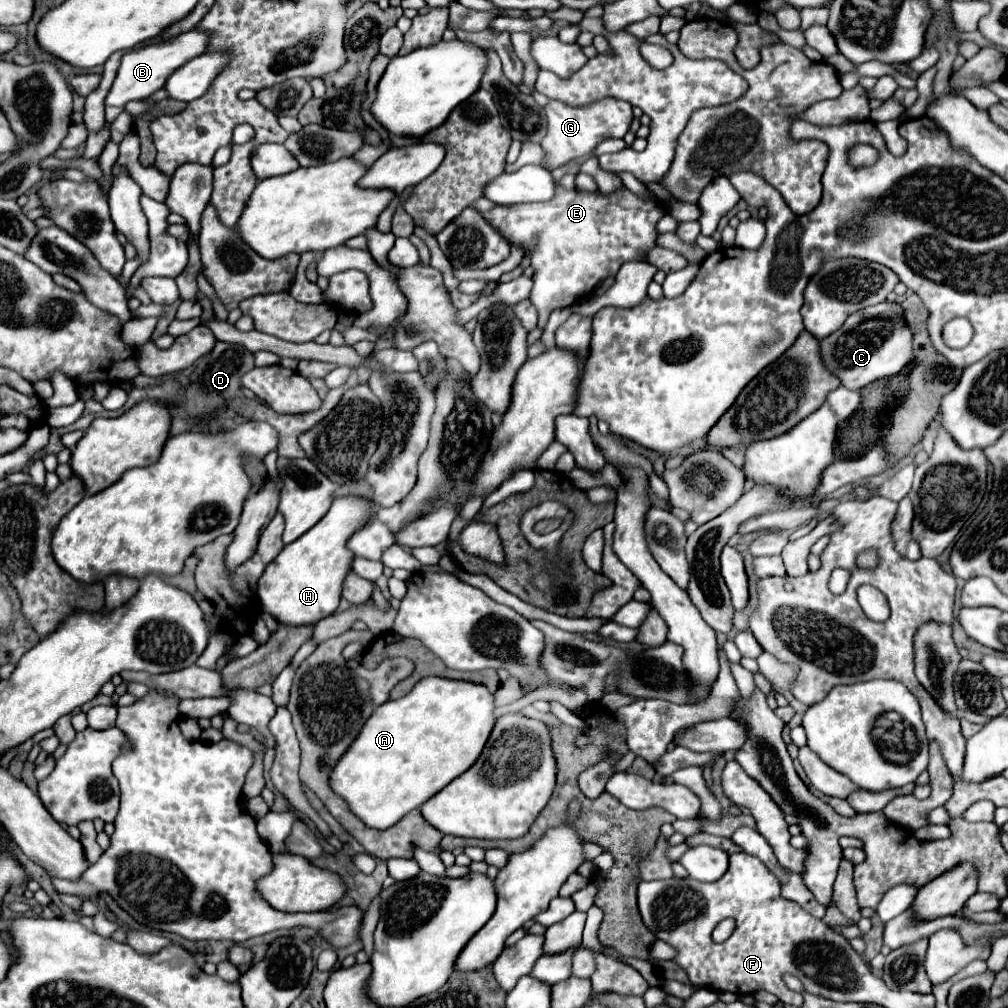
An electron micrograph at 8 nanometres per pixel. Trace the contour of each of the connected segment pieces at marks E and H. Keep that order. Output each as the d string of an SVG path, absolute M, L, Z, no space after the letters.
M556 183L556 195L552 197L552 201L496 207L482 215L504 235L504 239L508 239L508 243L522 245L526 249L526 255L530 255L534 267L534 277L532 277L534 287L530 299L538 309L538 329L544 329L554 309L564 309L582 301L584 297L588 297L588 293L594 291L600 279L608 275L616 275L622 263L638 261L642 251L656 245L656 235L658 235L656 223L662 217L662 209L654 199L644 201L634 193L630 193L626 187L610 195L604 195L600 191L594 193L582 193L576 189L566 191Z
M356 497L334 499L328 513L300 539L288 543L266 567L266 573L260 577L256 589L260 609L272 615L280 625L292 627L316 625L320 619L332 615L338 609L342 581L354 559L346 547L346 541L358 527L368 521L372 511L374 503Z

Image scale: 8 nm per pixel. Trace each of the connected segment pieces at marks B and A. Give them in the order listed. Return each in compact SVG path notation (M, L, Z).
M192 29L188 33L180 33L178 37L166 39L160 45L148 45L148 47L142 47L138 51L126 53L122 57L122 65L118 69L118 75L114 79L114 85L108 91L106 99L104 99L104 105L106 107L124 107L130 101L150 97L154 91L158 91L158 89L164 87L164 81L168 79L168 75L172 71L176 71L180 65L184 65L192 57L200 55L206 49L206 41L208 41L208 35L206 33Z
M424 677L408 695L374 707L360 735L336 761L328 785L364 825L388 829L476 761L496 719L492 709L494 697L484 685Z

